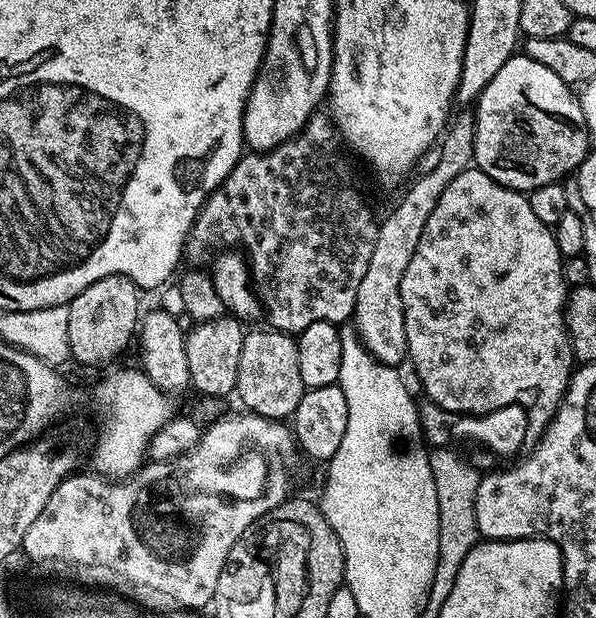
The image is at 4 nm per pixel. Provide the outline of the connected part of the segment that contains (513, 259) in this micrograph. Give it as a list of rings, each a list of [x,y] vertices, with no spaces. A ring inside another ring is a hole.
[[[470,167],[463,170],[451,183],[447,183],[447,191],[439,195],[439,203],[435,203],[435,211],[431,211],[431,219],[427,219],[427,227],[423,227],[423,235],[419,238],[419,247],[415,247],[415,255],[411,255],[411,263],[407,263],[407,271],[403,274],[401,298],[403,299],[403,319],[407,327],[408,364],[413,364],[421,385],[425,388],[424,396],[445,409],[448,413],[480,415],[495,412],[496,409],[508,405],[521,405],[531,414],[529,433],[541,435],[561,407],[561,400],[569,390],[569,379],[573,376],[575,358],[573,344],[569,341],[569,333],[565,330],[565,299],[567,286],[561,270],[563,258],[553,238],[550,226],[539,223],[538,217],[531,212],[531,203],[524,192],[508,189],[495,179],[491,179],[479,168]]]

